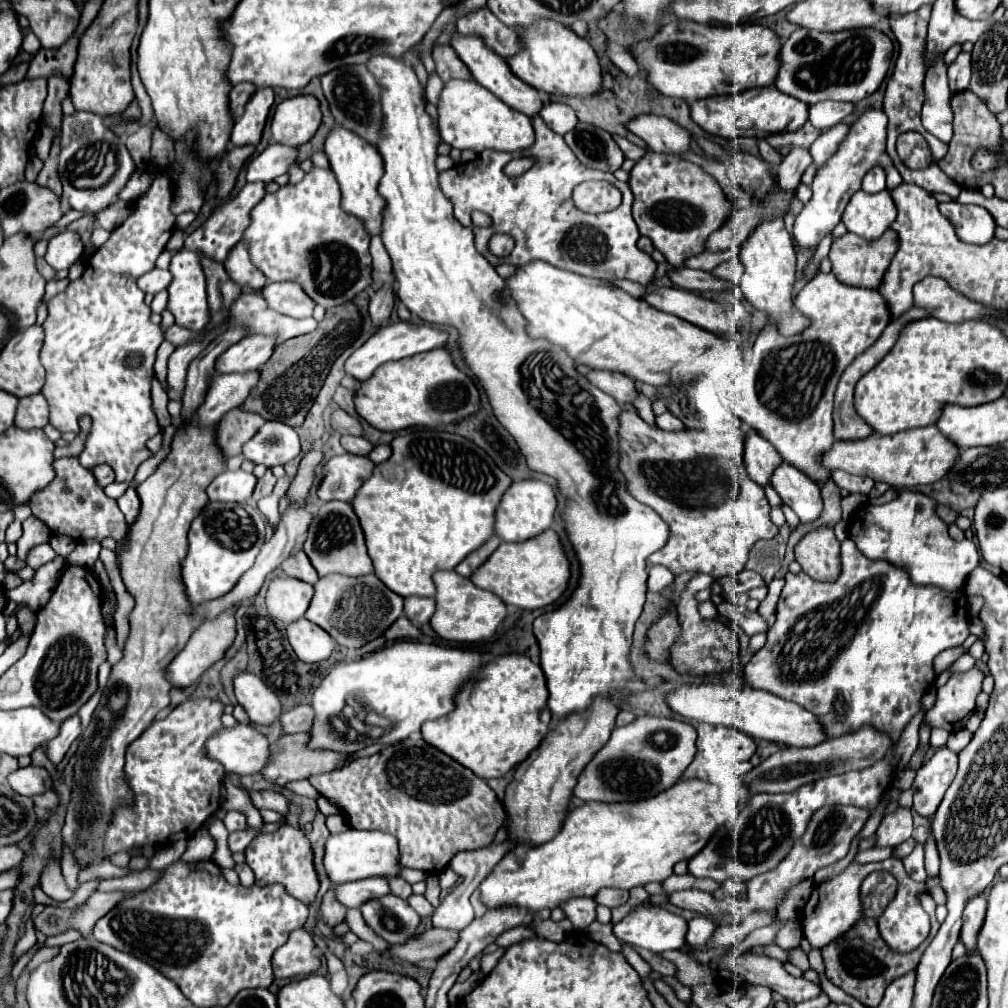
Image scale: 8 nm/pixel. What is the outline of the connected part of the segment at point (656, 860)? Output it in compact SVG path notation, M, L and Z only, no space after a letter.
M687 778L679 780L669 790L657 794L655 798L639 802L587 802L569 812L561 832L541 846L517 846L511 850L493 872L481 882L481 900L487 908L499 906L525 906L533 914L543 908L557 908L563 900L575 896L595 896L601 888L623 888L643 886L647 882L663 882L671 876L673 866L681 860L693 858L709 842L713 832L727 822L723 792L717 784Z

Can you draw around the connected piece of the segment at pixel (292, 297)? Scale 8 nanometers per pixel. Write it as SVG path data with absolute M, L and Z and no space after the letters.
M273 282L263 288L263 298L269 308L293 316L307 318L313 314L315 302L305 294L305 290L297 282Z

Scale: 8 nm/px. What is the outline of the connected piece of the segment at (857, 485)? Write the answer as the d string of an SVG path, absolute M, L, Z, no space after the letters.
M835 470L831 478L839 488L843 488L847 492L861 492L861 494L869 494L869 490L875 484L871 478L853 476L853 474L847 474L847 472L841 472L841 470Z

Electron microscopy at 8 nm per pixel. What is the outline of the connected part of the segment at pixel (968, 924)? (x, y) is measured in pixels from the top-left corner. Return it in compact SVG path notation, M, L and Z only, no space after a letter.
M985 896L981 898L971 898L965 906L963 914L963 928L961 928L961 942L967 948L967 954L977 954L977 936L981 932L983 920L987 912L987 900Z

